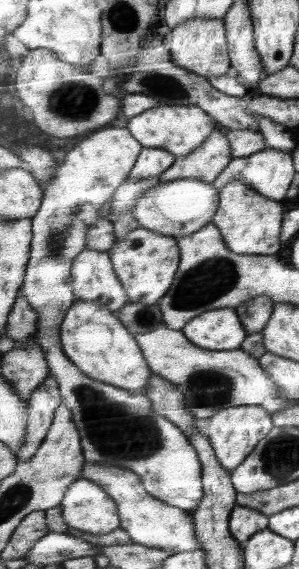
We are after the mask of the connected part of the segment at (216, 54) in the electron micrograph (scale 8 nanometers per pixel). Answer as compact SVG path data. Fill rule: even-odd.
M192 17L171 29L168 43L175 53L175 61L184 68L208 78L227 76L232 65L227 24L224 19Z

